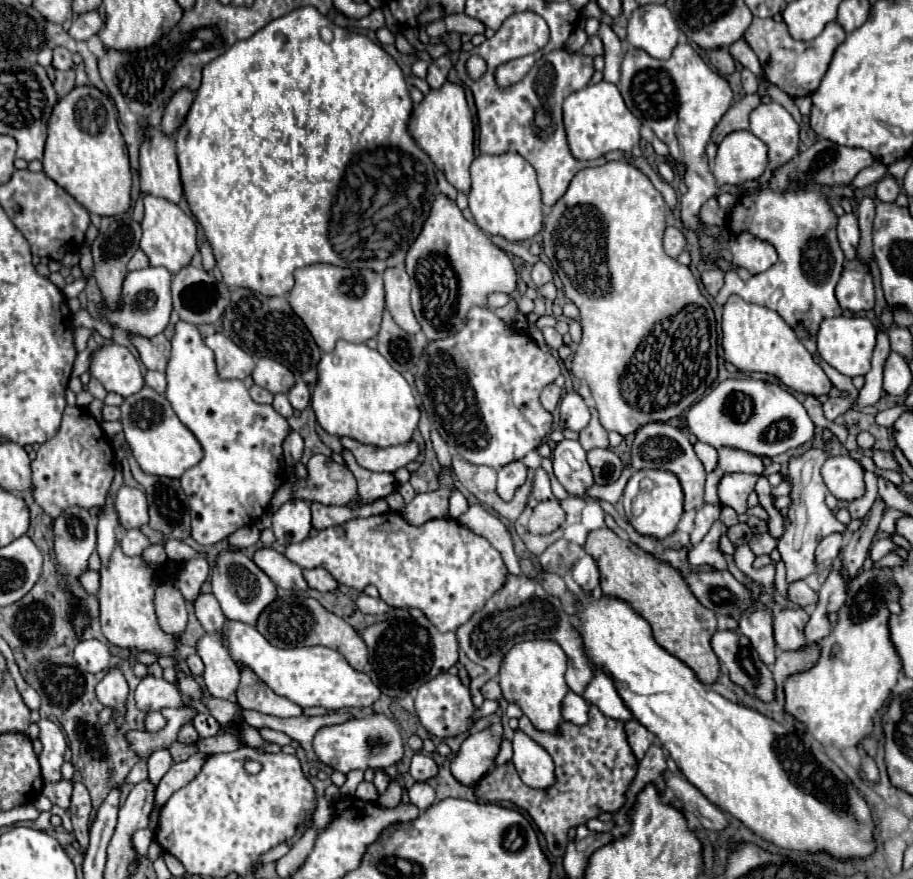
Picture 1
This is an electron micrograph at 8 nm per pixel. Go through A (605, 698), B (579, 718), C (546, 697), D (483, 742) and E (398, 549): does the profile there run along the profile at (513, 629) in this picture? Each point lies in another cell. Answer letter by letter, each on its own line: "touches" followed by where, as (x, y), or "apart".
A: touches (589, 681)
B: touches (575, 693)
C: touches (540, 639)
D: apart
E: touches (484, 602)

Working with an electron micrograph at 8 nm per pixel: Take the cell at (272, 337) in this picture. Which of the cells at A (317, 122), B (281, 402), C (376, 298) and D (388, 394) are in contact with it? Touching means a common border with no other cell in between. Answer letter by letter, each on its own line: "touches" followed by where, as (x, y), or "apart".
A: touches (258, 292)
B: apart
C: touches (304, 325)
D: touches (317, 370)

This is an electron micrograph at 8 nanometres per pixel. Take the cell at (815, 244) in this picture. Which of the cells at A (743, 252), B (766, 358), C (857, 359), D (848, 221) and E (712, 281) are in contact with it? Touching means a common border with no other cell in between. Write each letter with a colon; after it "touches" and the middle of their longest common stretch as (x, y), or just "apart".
A: touches (760, 239)
B: touches (760, 304)
C: touches (822, 321)
D: touches (838, 240)
E: touches (721, 287)

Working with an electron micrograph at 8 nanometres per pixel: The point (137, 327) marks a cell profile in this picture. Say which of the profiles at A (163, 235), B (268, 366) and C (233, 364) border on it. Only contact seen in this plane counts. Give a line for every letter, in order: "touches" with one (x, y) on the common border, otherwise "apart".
A: touches (162, 267)
B: apart
C: apart

